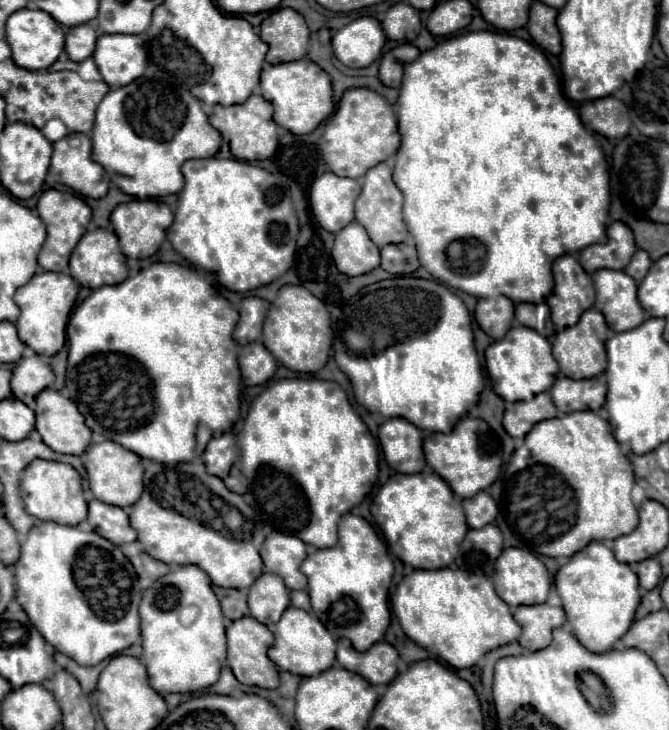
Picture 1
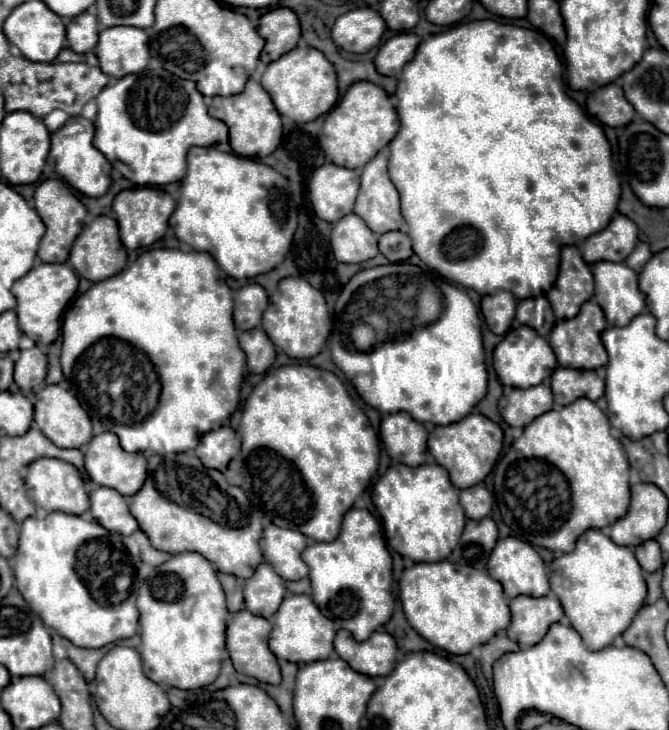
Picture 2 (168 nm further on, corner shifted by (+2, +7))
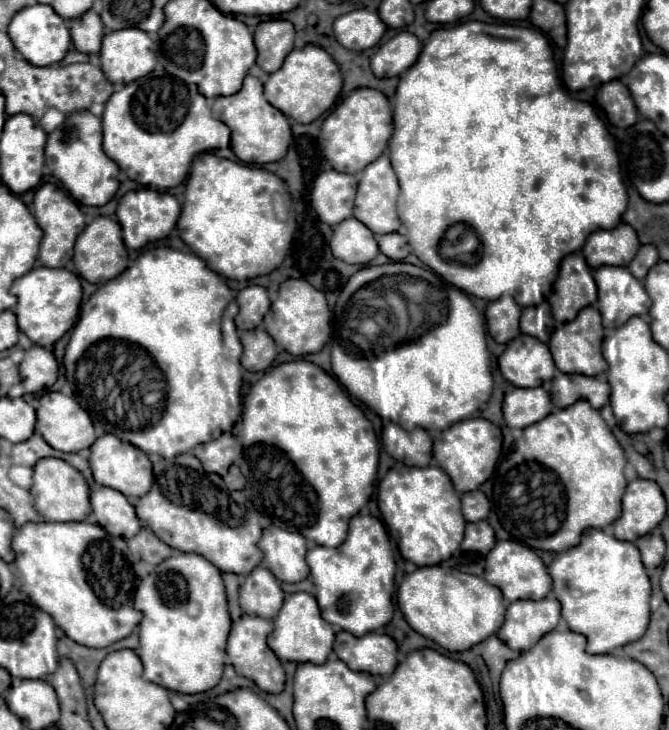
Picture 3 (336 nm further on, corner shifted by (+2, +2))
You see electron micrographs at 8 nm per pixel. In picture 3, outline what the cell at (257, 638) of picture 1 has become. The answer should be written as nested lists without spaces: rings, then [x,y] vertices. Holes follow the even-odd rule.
[[[243,615],[231,627],[231,633],[229,633],[229,639],[227,639],[227,655],[229,655],[231,665],[235,667],[235,671],[239,675],[255,681],[261,691],[281,693],[283,685],[285,685],[285,671],[283,671],[277,655],[267,647],[267,637],[269,637],[271,631],[273,631],[273,623],[269,619]]]

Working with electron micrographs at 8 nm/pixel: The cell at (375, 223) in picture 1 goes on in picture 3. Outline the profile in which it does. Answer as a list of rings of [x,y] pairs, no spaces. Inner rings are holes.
[[[381,155],[377,161],[369,163],[361,175],[359,175],[359,187],[357,187],[357,197],[355,197],[355,217],[367,225],[375,235],[385,235],[385,233],[395,233],[401,227],[401,221],[397,217],[397,195],[399,195],[399,181],[397,175],[389,163],[387,155]]]

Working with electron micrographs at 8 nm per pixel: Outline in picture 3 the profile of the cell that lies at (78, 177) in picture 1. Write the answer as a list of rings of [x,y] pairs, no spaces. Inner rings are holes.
[[[89,111],[69,115],[63,127],[49,133],[45,146],[45,166],[53,169],[55,177],[81,205],[105,205],[119,187],[119,167],[101,149],[101,119]]]

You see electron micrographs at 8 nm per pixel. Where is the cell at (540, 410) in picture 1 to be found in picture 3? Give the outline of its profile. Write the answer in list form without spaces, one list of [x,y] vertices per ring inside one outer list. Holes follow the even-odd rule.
[[[543,387],[535,389],[511,389],[503,401],[503,417],[509,427],[525,429],[543,417],[547,417],[553,409],[551,395]]]

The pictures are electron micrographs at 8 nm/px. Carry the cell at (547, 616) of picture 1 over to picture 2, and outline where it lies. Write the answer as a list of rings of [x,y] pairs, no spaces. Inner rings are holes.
[[[517,596],[509,602],[511,608],[511,624],[507,628],[507,636],[515,640],[521,648],[533,646],[543,640],[545,632],[551,624],[559,622],[563,616],[561,602],[557,596]]]

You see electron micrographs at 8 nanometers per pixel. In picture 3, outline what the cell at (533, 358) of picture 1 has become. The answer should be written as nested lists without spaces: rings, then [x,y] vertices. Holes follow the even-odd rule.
[[[517,335],[499,357],[499,369],[515,387],[533,387],[553,379],[555,363],[545,343],[529,335]]]

